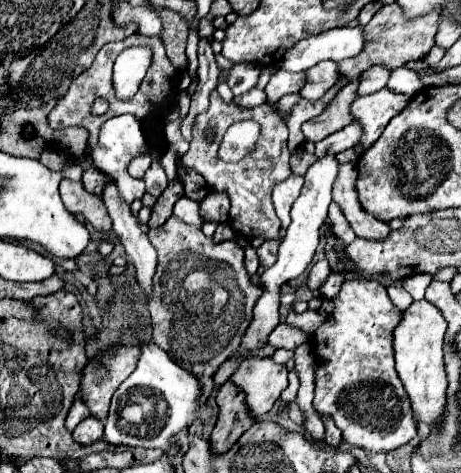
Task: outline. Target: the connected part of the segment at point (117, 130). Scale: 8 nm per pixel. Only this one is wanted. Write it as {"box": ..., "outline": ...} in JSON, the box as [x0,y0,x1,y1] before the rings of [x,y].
{"box":[92,115,148,203],"outline":[[[118,115],[114,119],[108,119],[102,127],[100,127],[100,139],[98,139],[98,149],[92,153],[92,159],[94,159],[94,165],[98,165],[100,171],[104,171],[106,175],[110,175],[116,185],[118,185],[118,191],[122,193],[122,197],[126,197],[128,203],[132,203],[134,199],[140,199],[146,189],[144,189],[144,181],[136,181],[128,175],[128,165],[134,157],[142,155],[144,153],[144,147],[148,147],[146,143],[146,137],[142,135],[140,131],[140,125],[138,121],[132,117],[132,115]]]}

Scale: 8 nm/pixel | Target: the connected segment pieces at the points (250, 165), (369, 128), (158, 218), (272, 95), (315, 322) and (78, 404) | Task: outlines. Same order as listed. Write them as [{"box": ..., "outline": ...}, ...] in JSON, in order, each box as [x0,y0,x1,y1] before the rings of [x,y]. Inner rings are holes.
[{"box":[180,91,290,241],"outline":[[[218,91],[210,95],[210,107],[206,113],[198,115],[198,121],[194,125],[194,139],[190,143],[188,153],[182,155],[180,163],[184,163],[186,169],[194,169],[206,179],[208,189],[226,193],[230,199],[230,225],[234,231],[238,231],[244,237],[262,237],[262,239],[274,239],[280,241],[280,225],[274,221],[274,207],[272,207],[272,187],[280,181],[284,181],[290,175],[290,151],[286,149],[288,141],[288,127],[284,119],[274,111],[272,105],[264,103],[252,109],[240,109],[236,103],[222,103]],[[242,119],[254,119],[262,123],[262,135],[256,143],[256,149],[250,157],[246,157],[240,165],[226,165],[216,157],[216,147],[230,127],[230,121],[242,121]]]},{"box":[352,89,410,153],"outline":[[[382,89],[374,95],[364,95],[354,101],[354,105],[352,105],[354,119],[358,123],[362,123],[362,127],[364,127],[364,135],[360,141],[362,147],[360,145],[356,147],[358,153],[368,149],[382,135],[382,129],[388,125],[388,121],[396,113],[400,113],[406,107],[408,99],[410,97],[406,97],[404,93]]]},{"box":[150,179,184,227],"outline":[[[179,179],[169,183],[161,196],[157,199],[156,209],[152,211],[152,219],[150,219],[150,227],[160,227],[170,215],[172,215],[173,206],[184,194],[184,189]]]},{"box":[266,69,306,103],"outline":[[[278,69],[268,85],[266,85],[266,101],[268,103],[276,103],[282,95],[288,95],[288,93],[298,93],[306,83],[306,75],[304,73],[290,73],[290,71],[284,71],[284,69]]]},{"box":[286,309,324,335],"outline":[[[310,309],[300,313],[300,315],[298,313],[290,313],[288,319],[286,319],[288,325],[294,325],[294,327],[302,329],[308,335],[312,335],[322,325],[322,321],[324,321],[324,317],[320,313],[316,313],[316,311],[310,311]]]},{"box":[66,395,90,432],"outline":[[[76,395],[74,403],[72,403],[72,409],[70,409],[68,417],[66,417],[66,429],[68,429],[70,432],[73,432],[78,423],[84,420],[84,417],[88,417],[89,414],[90,413],[88,409],[86,409],[86,405],[84,405],[84,403],[80,401],[80,397]]]}]

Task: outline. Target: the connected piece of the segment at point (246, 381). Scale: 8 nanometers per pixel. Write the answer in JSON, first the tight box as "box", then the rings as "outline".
{"box":[232,359,288,415],"outline":[[[244,359],[238,371],[234,371],[232,381],[246,393],[252,415],[262,415],[272,409],[274,401],[286,389],[288,369],[272,359]]]}

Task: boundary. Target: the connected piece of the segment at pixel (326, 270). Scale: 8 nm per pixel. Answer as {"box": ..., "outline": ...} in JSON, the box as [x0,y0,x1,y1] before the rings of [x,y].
{"box":[308,259,330,291],"outline":[[[326,259],[314,263],[314,267],[310,269],[310,275],[308,275],[308,289],[314,291],[314,289],[322,287],[322,283],[326,283],[328,275],[330,275],[330,265]]]}

